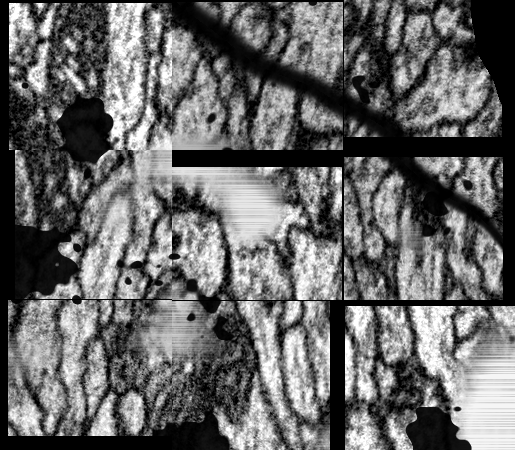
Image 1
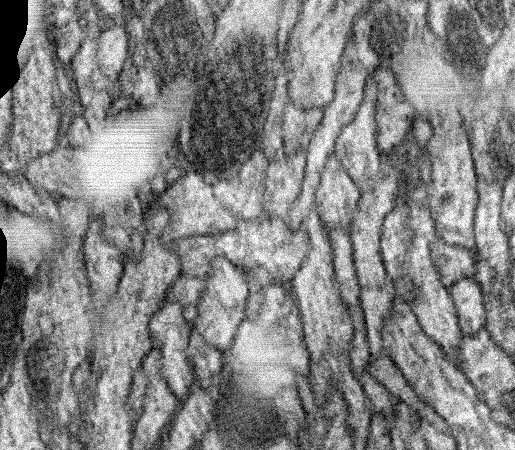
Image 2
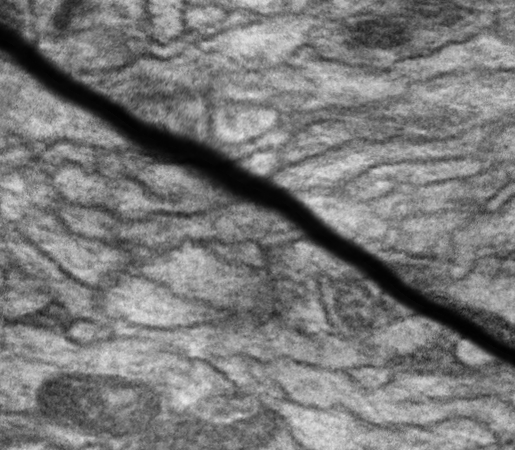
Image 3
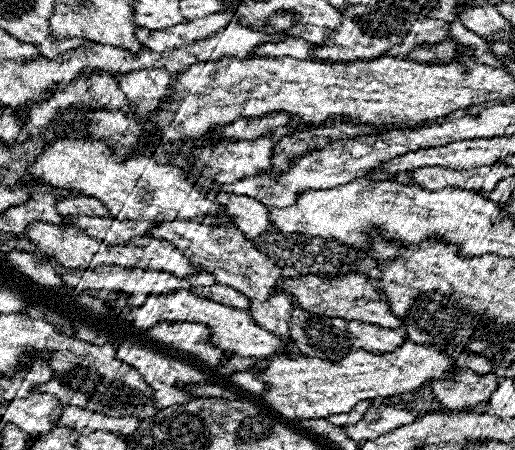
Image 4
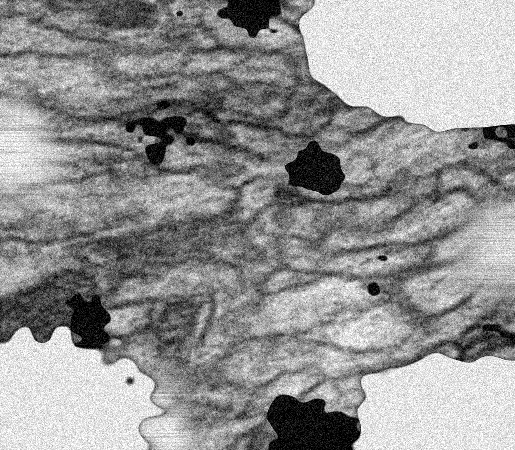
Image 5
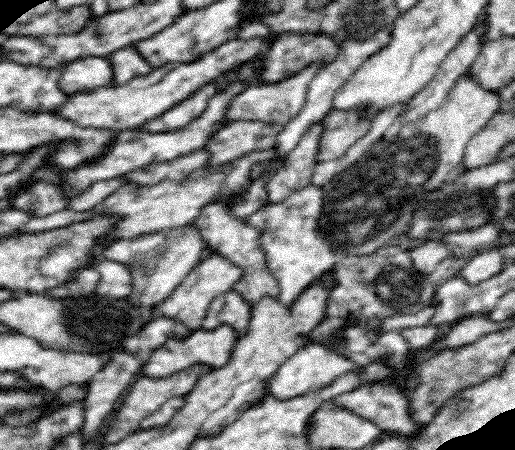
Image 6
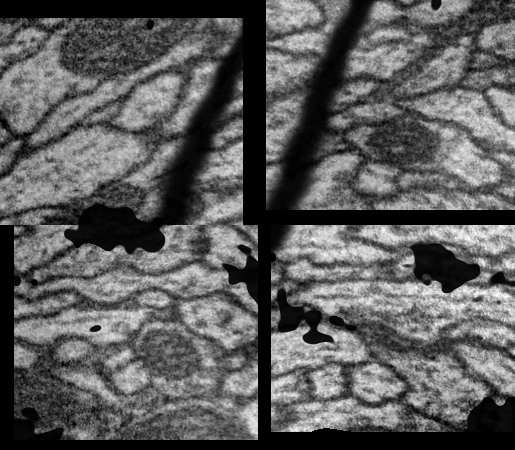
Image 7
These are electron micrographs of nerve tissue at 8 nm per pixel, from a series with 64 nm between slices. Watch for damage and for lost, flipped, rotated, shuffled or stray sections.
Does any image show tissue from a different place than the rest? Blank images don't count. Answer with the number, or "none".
none

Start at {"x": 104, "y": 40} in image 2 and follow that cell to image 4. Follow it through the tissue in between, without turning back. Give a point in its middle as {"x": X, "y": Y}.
{"x": 465, "y": 389}

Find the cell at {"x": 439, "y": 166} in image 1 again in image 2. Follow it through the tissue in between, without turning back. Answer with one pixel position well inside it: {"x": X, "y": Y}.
{"x": 467, "y": 300}

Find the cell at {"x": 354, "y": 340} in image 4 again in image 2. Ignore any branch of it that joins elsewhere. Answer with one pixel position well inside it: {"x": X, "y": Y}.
{"x": 145, "y": 92}

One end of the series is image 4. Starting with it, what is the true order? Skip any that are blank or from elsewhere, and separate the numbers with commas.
4, 5, 3, 1, 7, 6, 2

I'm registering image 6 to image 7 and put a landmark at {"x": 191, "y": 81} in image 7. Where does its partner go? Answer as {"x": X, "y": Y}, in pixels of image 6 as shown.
{"x": 321, "y": 156}

